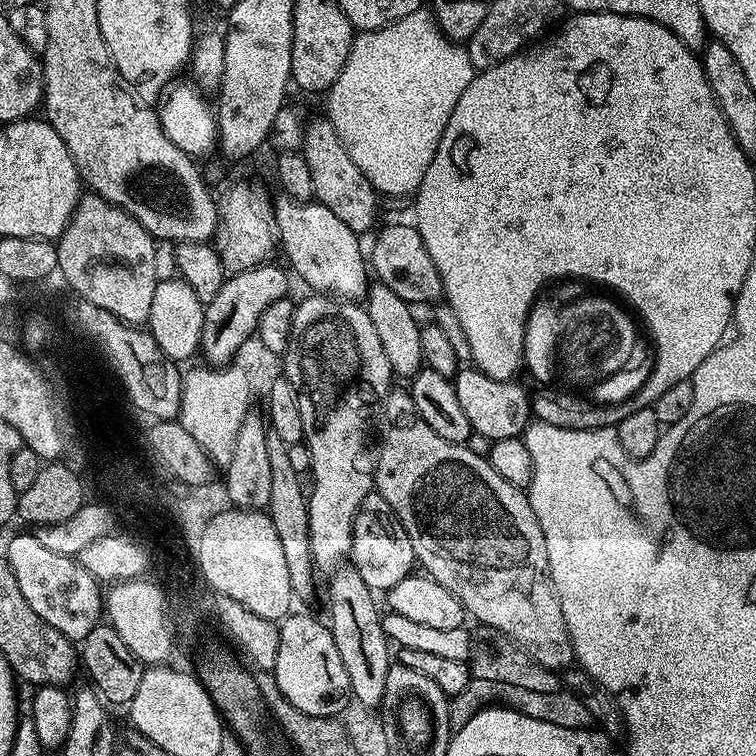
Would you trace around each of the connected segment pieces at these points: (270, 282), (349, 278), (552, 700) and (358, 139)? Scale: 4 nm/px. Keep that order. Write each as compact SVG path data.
M265 262L257 268L234 273L225 279L222 290L203 309L204 325L201 327L199 351L203 354L205 365L228 366L237 358L236 351L254 336L260 322L260 316L274 301L289 295L288 276L272 262Z
M284 202L284 204L275 209L274 223L278 229L278 240L282 245L284 243L284 252L288 255L288 260L292 263L291 271L301 276L306 283L312 287L311 291L316 294L335 294L348 302L360 302L365 299L366 293L370 287L370 272L366 267L366 256L360 252L361 237L352 232L342 218L334 218L326 206L315 202Z
M473 679L468 684L466 691L462 695L453 697L450 701L448 720L449 729L456 731L462 729L470 722L474 714L491 706L507 707L514 709L518 713L538 721L546 721L556 726L566 726L567 728L587 727L592 720L589 710L583 704L582 698L575 692L566 688L559 688L556 691L540 692L511 686L511 684L500 683L500 681Z
M421 10L393 20L383 28L375 28L373 32L360 32L353 39L346 66L342 66L342 74L338 74L326 93L326 119L331 122L354 166L381 197L411 197L419 188L446 130L446 122L458 98L462 98L462 90L470 86L473 75L467 47L449 39L431 11Z

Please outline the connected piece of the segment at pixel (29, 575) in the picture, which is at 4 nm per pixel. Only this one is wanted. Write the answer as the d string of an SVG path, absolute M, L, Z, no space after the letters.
M34 534L14 537L8 544L6 555L10 570L14 570L14 578L18 578L22 598L30 602L30 610L34 610L42 622L54 626L54 630L62 633L67 640L82 641L96 624L101 623L101 585L75 558L46 550Z

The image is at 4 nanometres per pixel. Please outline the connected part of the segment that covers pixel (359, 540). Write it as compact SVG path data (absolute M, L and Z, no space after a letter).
M369 491L356 507L352 519L352 551L350 561L356 569L355 575L361 576L369 590L387 590L393 588L402 578L413 571L416 555L408 532L400 524L400 519L393 514L390 506L380 497L379 492Z

